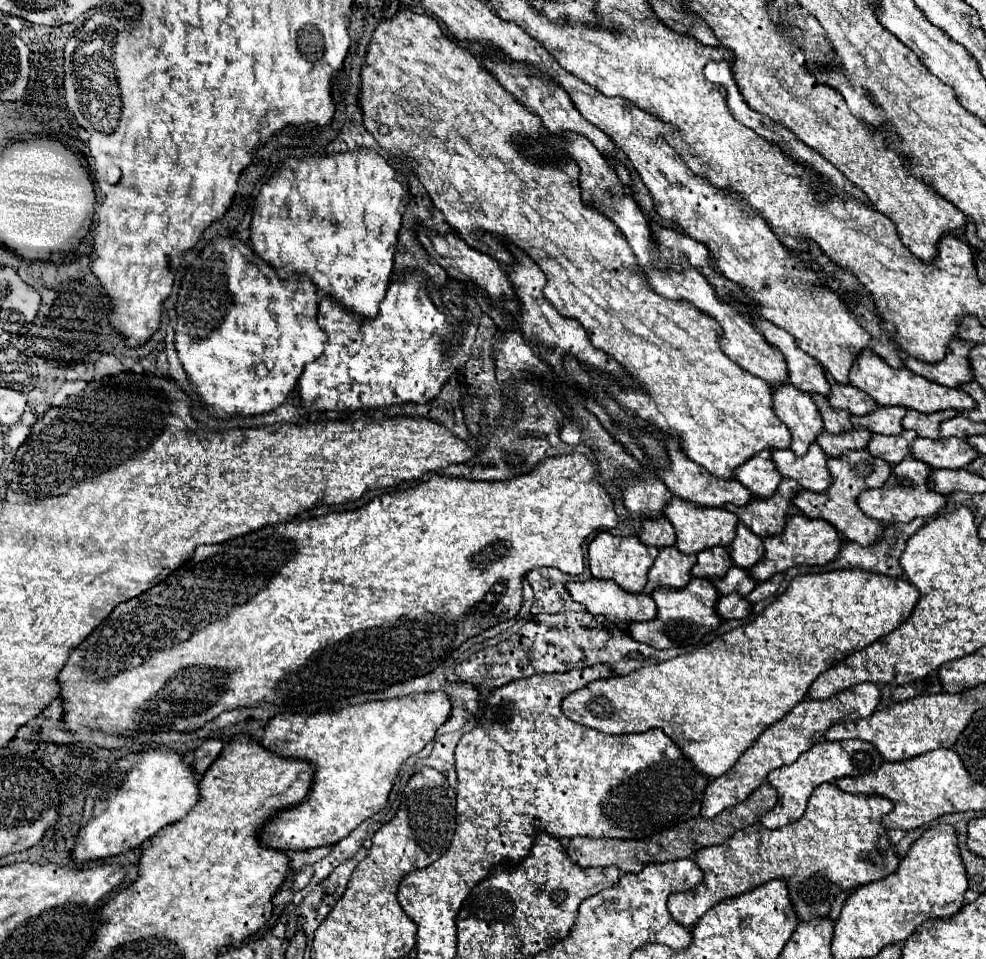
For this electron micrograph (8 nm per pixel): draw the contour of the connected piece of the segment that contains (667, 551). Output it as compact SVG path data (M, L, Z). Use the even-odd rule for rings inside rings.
M662 547L650 573L644 593L650 595L658 585L666 585L672 589L682 589L692 579L690 569L696 563L696 555L684 555L676 547Z

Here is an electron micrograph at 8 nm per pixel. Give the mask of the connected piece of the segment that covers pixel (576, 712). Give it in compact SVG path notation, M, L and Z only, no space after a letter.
M860 567L798 575L752 623L722 633L702 649L670 661L648 665L624 677L598 679L568 695L562 701L562 711L568 719L610 735L642 733L660 727L700 773L716 779L734 767L762 731L806 699L808 687L820 673L832 669L850 653L868 647L904 623L916 607L918 597L918 589L906 577L896 579Z

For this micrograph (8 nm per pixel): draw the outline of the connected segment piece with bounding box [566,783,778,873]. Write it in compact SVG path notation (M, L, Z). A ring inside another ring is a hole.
M764 783L762 787L758 787L746 801L738 803L732 809L726 809L722 813L718 813L712 819L706 817L694 817L692 821L680 823L672 829L660 831L648 839L592 839L592 837L574 837L570 839L568 845L568 855L574 863L582 865L582 867L608 867L614 865L618 867L622 873L640 873L640 869L648 863L662 863L662 861L670 861L670 859L686 859L692 857L696 851L700 851L702 847L710 847L710 845L720 845L726 839L730 839L736 831L756 823L764 813L768 813L778 801L778 793L770 783Z

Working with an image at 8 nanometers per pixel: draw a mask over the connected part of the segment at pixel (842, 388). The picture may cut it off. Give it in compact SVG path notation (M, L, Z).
M828 371L826 373L826 379L830 383L830 395L828 395L828 403L834 407L834 409L848 409L852 415L866 415L866 413L872 413L872 409L876 409L878 405L868 397L864 395L862 391L854 389L852 385L842 385L838 383Z

